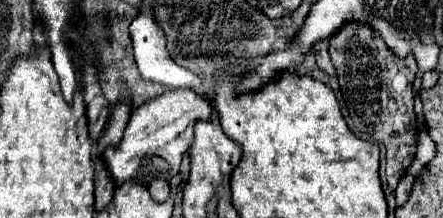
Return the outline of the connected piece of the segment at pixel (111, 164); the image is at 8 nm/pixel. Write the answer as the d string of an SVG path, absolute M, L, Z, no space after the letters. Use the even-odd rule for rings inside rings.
M172 90L156 96L154 100L144 102L140 108L136 108L130 116L130 122L124 130L124 136L118 146L108 146L102 154L104 166L108 166L112 180L116 186L134 180L142 182L144 186L154 178L170 180L178 174L178 166L182 162L182 156L186 154L188 146L192 144L192 132L194 132L194 120L206 120L210 118L210 102L192 90ZM146 156L158 156L168 162L166 170L158 170L156 162Z

